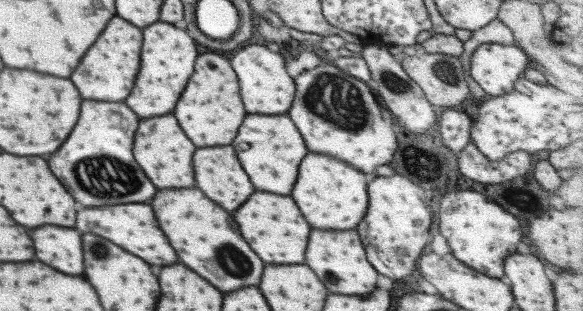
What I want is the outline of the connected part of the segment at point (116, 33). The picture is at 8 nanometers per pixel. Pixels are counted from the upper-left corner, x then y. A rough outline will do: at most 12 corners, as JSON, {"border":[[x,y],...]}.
{"border":[[113,16],[69,80],[83,100],[123,102],[141,30]]}

